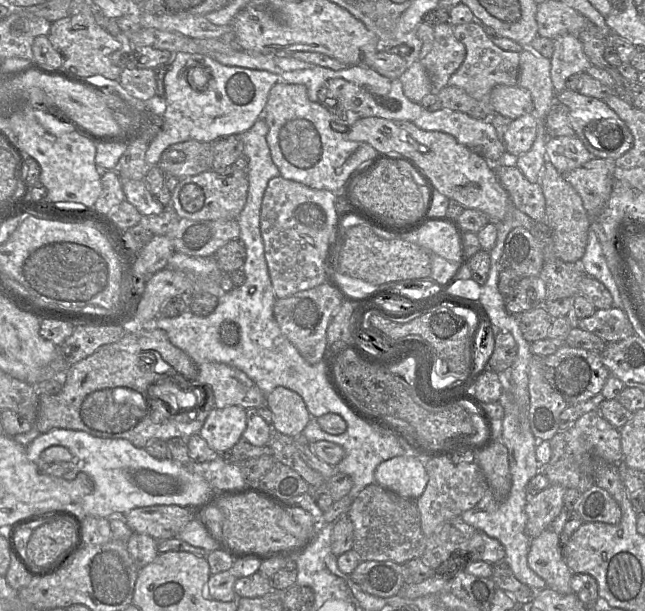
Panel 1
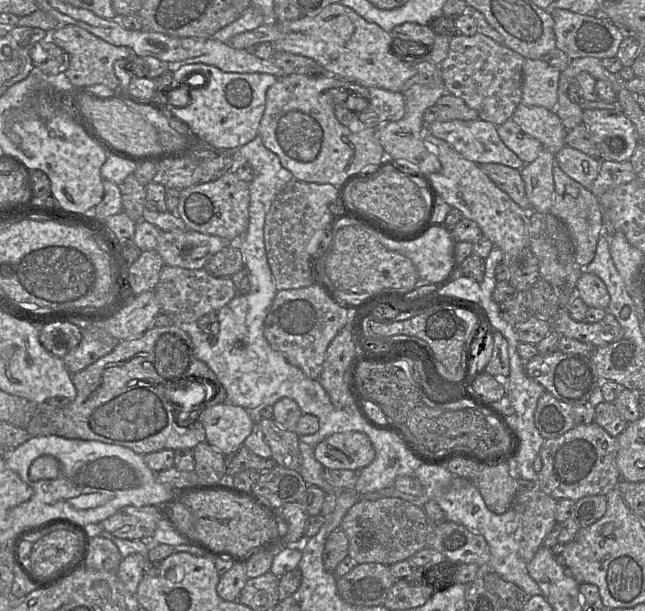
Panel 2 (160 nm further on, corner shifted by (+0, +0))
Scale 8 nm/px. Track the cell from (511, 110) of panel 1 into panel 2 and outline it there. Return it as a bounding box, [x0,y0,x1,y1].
[511,103,566,154]

